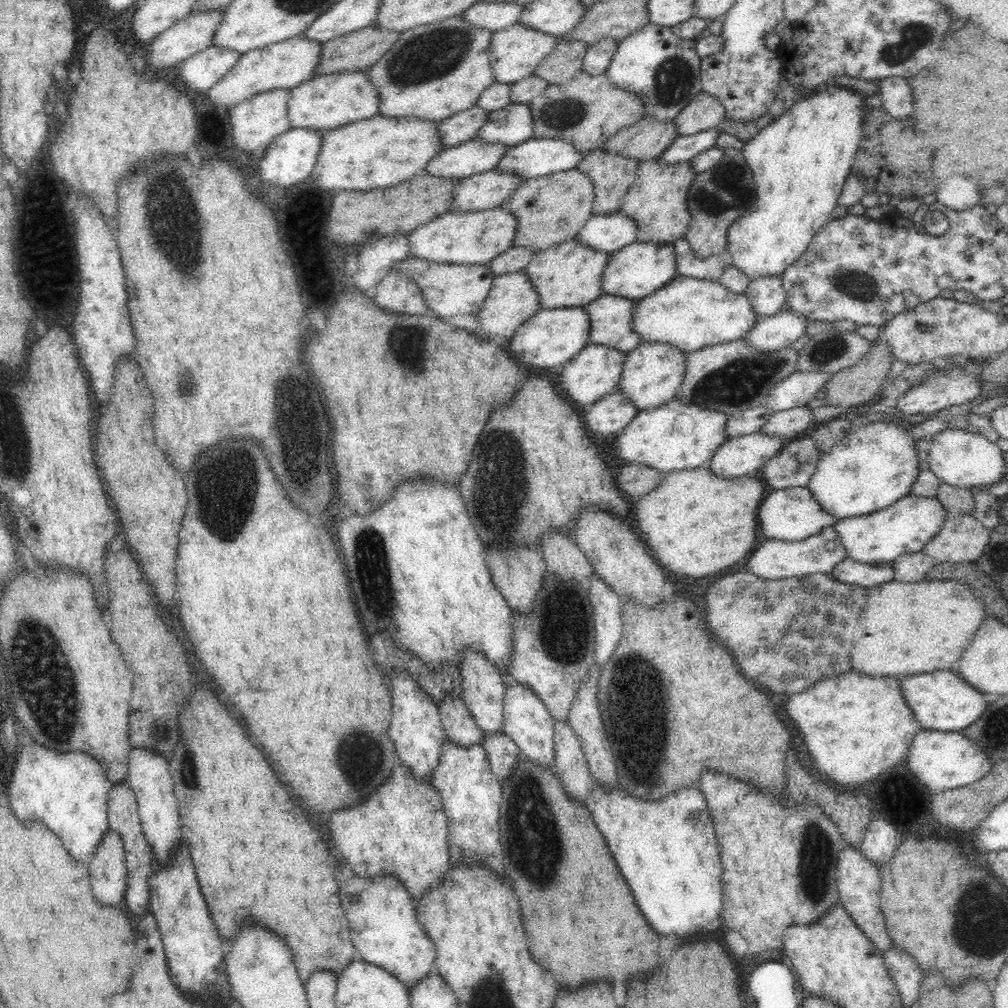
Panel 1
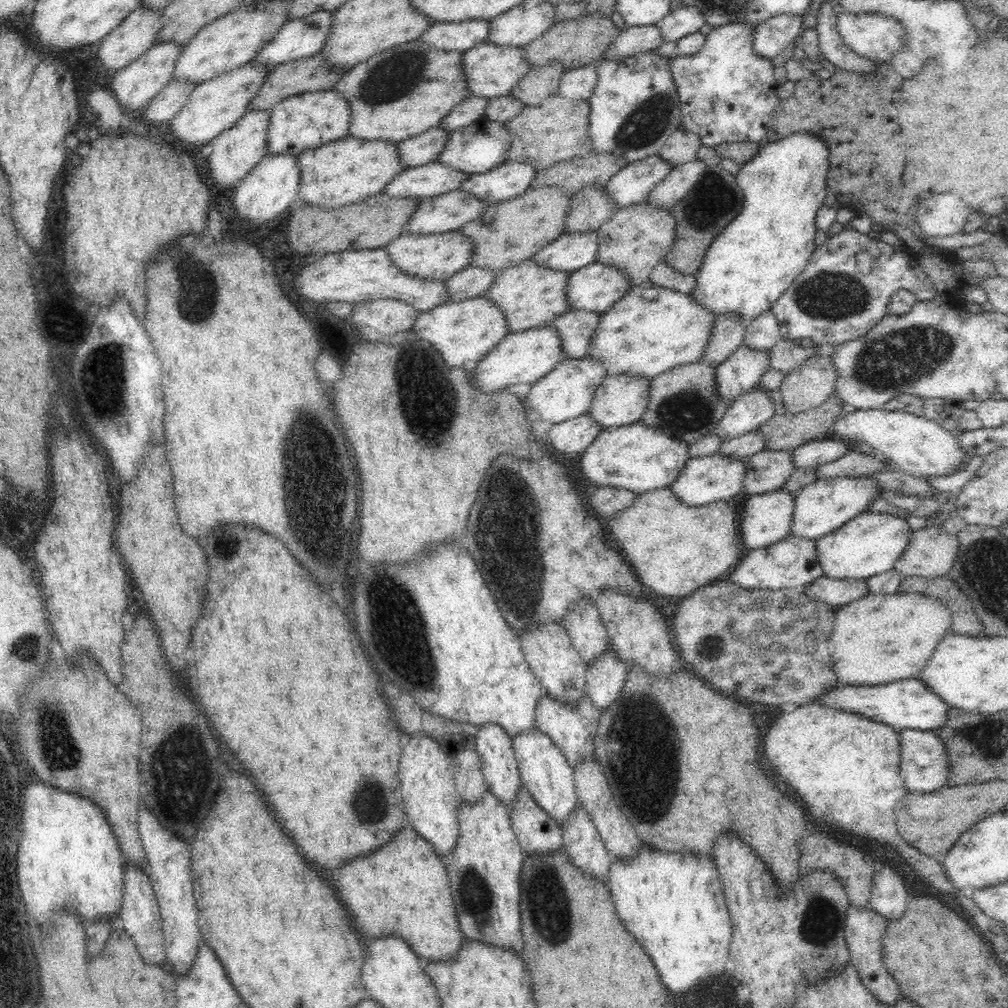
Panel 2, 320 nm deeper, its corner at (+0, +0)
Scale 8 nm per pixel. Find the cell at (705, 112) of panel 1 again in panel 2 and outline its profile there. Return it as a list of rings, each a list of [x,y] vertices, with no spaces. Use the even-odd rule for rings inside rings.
[[[677,129],[663,144],[657,155],[664,163],[668,163],[670,168],[674,168],[694,159],[699,148],[698,135]]]

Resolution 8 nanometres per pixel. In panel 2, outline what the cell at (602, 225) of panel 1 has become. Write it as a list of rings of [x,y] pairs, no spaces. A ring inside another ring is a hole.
[[[563,232],[529,259],[540,267],[555,271],[575,271],[594,262],[596,248],[596,232]]]

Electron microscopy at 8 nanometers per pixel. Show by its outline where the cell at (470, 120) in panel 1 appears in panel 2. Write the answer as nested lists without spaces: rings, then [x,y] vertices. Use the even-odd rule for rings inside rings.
[[[436,126],[419,135],[401,140],[397,143],[396,149],[402,166],[407,169],[436,161],[446,142],[448,133]]]

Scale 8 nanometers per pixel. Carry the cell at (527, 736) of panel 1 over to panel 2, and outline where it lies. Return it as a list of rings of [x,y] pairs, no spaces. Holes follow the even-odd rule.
[[[538,727],[515,736],[513,751],[521,782],[528,789],[528,794],[551,820],[564,828],[564,824],[568,824],[568,820],[579,805],[578,796],[575,793],[574,769],[568,765],[564,753],[552,743],[552,739],[546,733],[540,732]]]

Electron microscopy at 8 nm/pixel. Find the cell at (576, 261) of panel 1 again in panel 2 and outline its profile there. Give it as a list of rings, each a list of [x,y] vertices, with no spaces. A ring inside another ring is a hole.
[[[526,259],[518,264],[499,271],[492,286],[482,297],[492,301],[504,313],[507,330],[510,334],[523,332],[530,328],[550,326],[552,320],[568,312],[568,303],[564,300],[564,288],[570,271],[555,271],[540,267]]]

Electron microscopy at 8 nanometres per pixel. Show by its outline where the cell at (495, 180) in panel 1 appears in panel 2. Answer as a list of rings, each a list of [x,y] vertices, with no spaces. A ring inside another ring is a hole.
[[[462,189],[422,199],[408,218],[404,232],[431,235],[459,230],[480,216],[487,205]]]

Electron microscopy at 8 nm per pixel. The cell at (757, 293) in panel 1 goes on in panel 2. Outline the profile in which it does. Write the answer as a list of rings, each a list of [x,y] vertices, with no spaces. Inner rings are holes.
[[[766,311],[760,318],[747,326],[743,345],[757,352],[770,353],[781,339],[780,326],[772,311]]]

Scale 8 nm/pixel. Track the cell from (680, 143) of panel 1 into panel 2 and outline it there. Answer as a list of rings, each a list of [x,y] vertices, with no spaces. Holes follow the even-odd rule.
[[[658,155],[625,164],[603,188],[619,209],[643,203],[654,185],[671,171]]]

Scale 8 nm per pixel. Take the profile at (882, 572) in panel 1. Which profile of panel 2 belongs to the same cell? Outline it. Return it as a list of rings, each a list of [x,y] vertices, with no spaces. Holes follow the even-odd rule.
[[[823,574],[807,587],[802,588],[802,591],[810,600],[837,608],[867,596],[868,587],[866,587],[866,579],[834,580]]]

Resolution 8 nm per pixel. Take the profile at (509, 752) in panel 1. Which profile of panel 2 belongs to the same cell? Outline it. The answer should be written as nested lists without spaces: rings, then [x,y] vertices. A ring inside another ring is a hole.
[[[524,784],[518,791],[518,800],[509,815],[524,855],[554,856],[554,853],[562,850],[561,827],[540,809]]]

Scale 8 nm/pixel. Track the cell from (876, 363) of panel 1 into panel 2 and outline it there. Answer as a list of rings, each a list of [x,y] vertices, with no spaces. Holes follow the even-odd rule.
[[[833,394],[830,396],[830,398],[828,398],[826,402],[824,402],[824,404],[813,408],[812,410],[807,410],[796,414],[788,412],[783,414],[775,413],[772,418],[768,418],[768,420],[766,420],[764,424],[761,424],[756,430],[758,431],[758,433],[760,433],[760,435],[764,435],[764,448],[762,448],[763,451],[768,452],[768,450],[772,450],[773,452],[792,452],[794,448],[804,444],[804,442],[807,443],[811,440],[822,439],[827,437],[828,428],[832,426],[832,422],[836,420],[836,416],[838,416],[838,414],[843,413],[842,409],[840,409],[840,406],[842,406],[842,400],[838,399]]]

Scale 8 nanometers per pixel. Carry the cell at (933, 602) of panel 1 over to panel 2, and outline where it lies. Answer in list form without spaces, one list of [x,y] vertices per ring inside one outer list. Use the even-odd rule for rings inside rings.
[[[867,594],[835,609],[829,658],[840,682],[879,685],[912,678],[946,636],[952,616],[946,605],[921,594]]]

